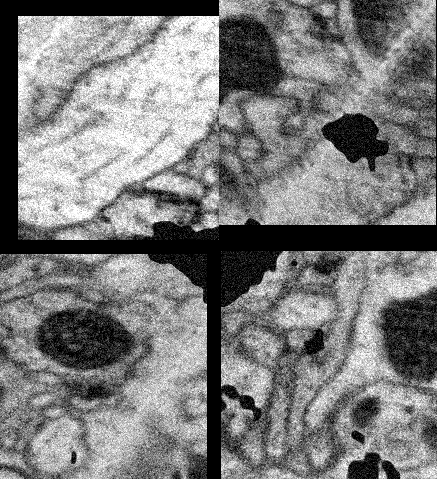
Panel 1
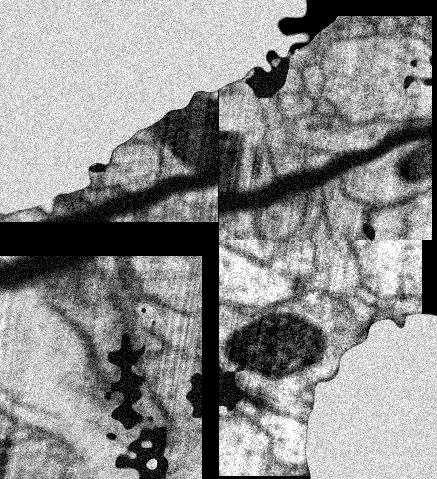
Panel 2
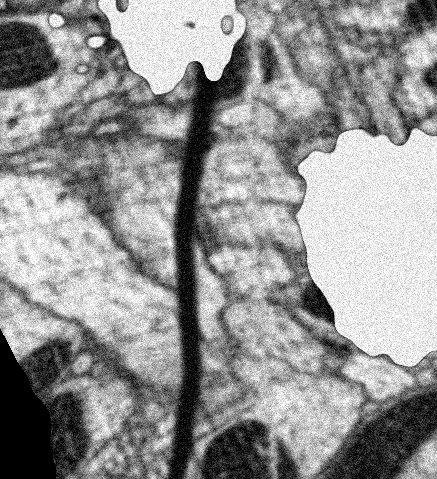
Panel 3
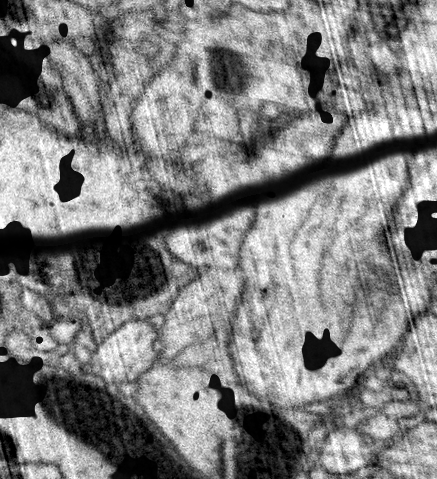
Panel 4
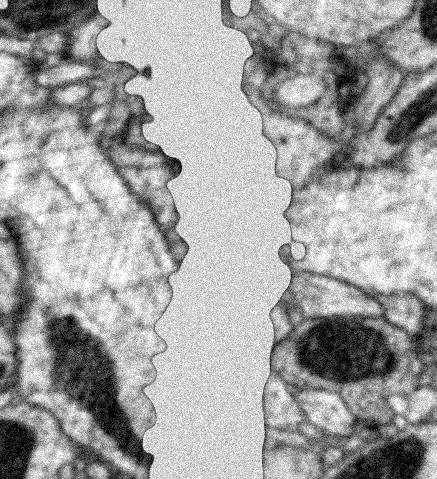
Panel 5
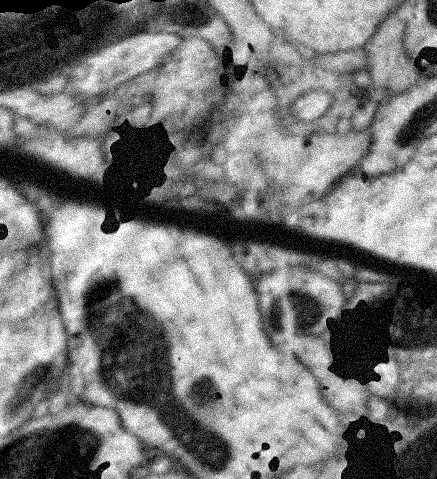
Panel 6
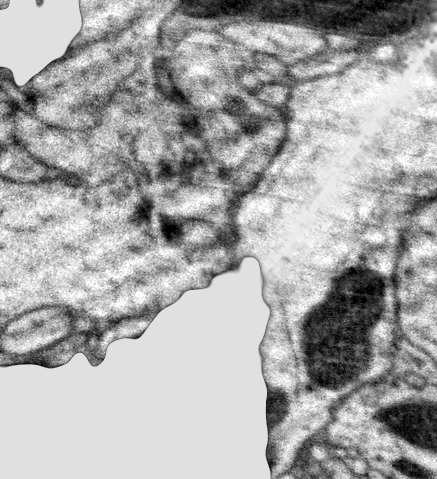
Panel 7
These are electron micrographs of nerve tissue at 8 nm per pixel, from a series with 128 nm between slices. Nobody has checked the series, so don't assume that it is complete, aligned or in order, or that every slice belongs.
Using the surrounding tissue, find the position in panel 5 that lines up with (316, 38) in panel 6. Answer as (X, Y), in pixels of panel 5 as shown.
(311, 29)

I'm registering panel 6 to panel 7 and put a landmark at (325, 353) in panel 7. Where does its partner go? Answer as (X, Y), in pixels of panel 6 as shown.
(145, 362)

